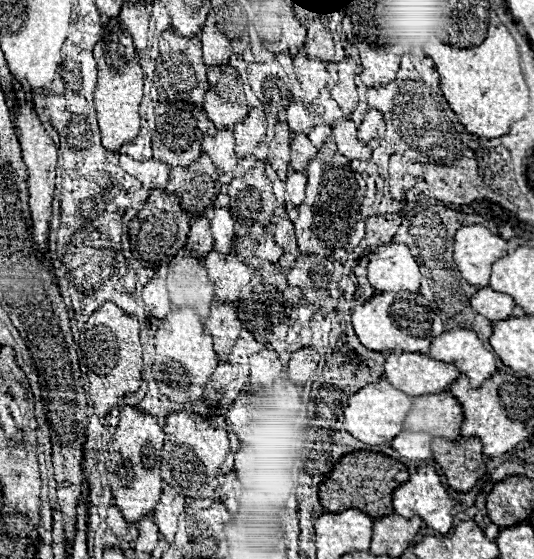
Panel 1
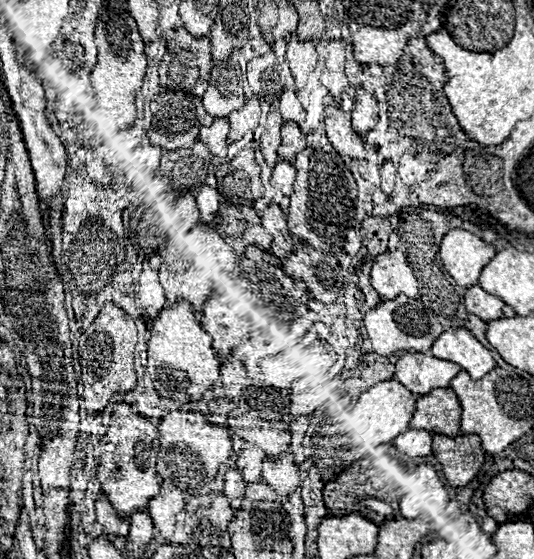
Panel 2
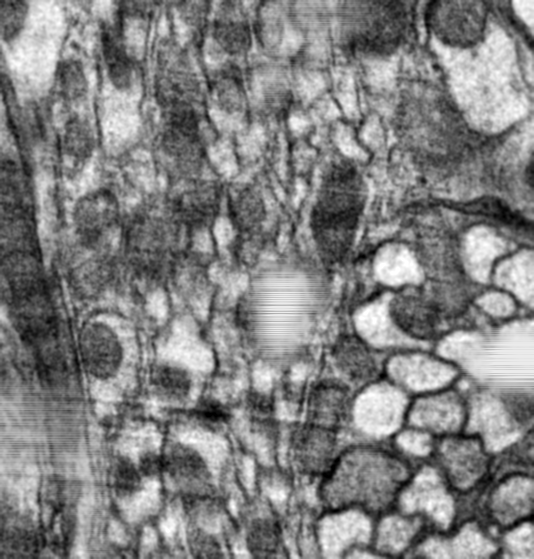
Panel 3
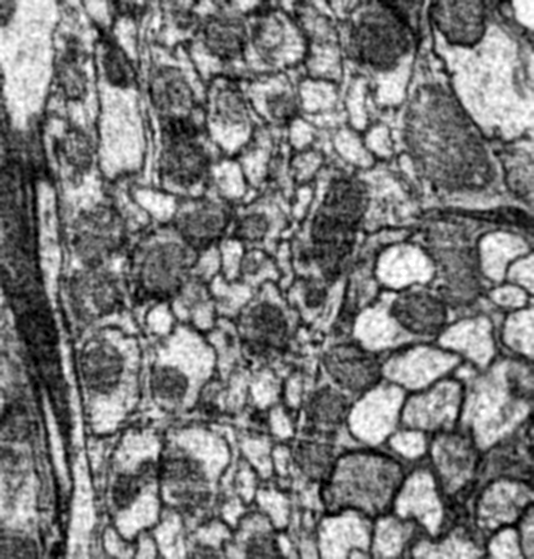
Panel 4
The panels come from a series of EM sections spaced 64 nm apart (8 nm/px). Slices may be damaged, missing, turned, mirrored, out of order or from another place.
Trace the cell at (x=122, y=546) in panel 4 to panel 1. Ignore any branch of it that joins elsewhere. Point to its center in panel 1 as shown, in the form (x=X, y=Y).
(x=125, y=531)

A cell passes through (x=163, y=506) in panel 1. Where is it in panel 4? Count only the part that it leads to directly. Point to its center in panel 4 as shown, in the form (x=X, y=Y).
(x=172, y=524)

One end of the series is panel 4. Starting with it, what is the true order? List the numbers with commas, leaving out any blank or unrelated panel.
4, 3, 1, 2

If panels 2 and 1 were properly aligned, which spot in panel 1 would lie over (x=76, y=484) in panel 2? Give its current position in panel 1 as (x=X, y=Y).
(x=89, y=483)

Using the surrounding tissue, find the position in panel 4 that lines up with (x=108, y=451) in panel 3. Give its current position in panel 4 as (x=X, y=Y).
(x=107, y=459)

